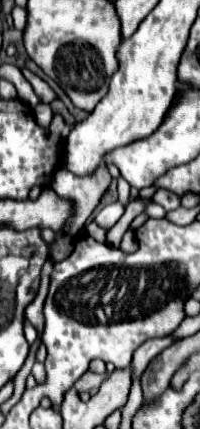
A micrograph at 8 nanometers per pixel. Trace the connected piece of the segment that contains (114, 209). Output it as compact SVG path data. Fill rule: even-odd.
M115 201L115 203L105 205L105 207L97 213L95 221L97 221L101 227L111 229L111 227L121 219L121 215L123 215L123 205L121 205L119 201Z

